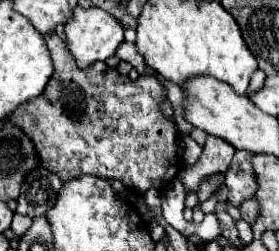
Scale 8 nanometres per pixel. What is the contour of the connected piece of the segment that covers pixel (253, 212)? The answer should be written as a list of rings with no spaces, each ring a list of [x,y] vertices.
[[[256,197],[246,199],[246,201],[240,205],[240,213],[242,213],[242,219],[244,219],[244,221],[248,221],[250,225],[254,225],[256,219],[260,217],[260,203],[256,201]]]

